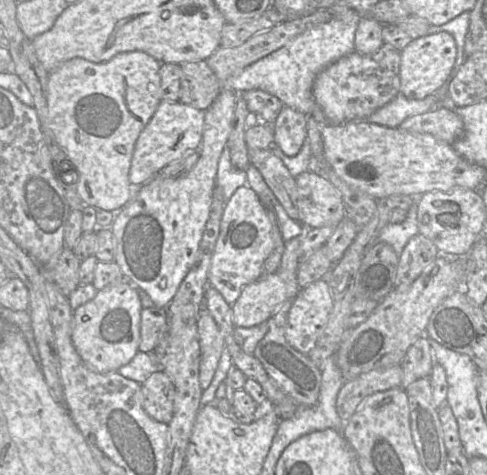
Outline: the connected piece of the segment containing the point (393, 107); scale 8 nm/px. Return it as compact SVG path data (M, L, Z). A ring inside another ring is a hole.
M461 62L458 67L453 67L447 81L433 94L427 96L422 100L407 98L406 96L399 93L390 102L377 109L365 120L374 124L379 124L385 127L396 128L408 117L427 113L441 106L445 102L448 102L448 86L451 80L455 77L458 70L464 62Z

